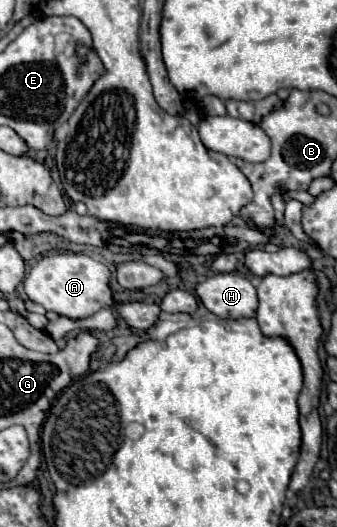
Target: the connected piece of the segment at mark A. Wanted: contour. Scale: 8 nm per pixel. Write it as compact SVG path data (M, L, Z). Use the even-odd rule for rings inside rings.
M56 253L42 257L30 269L24 279L24 291L46 311L54 311L70 319L86 319L98 313L102 307L112 305L112 291L108 283L110 271L102 261L96 261L84 253Z

